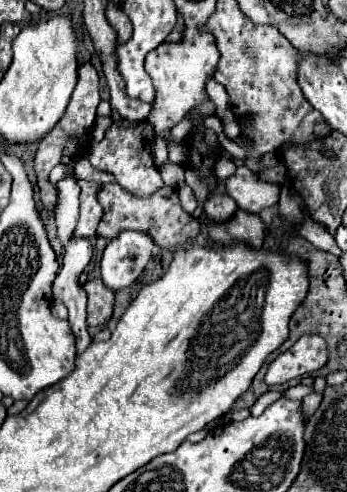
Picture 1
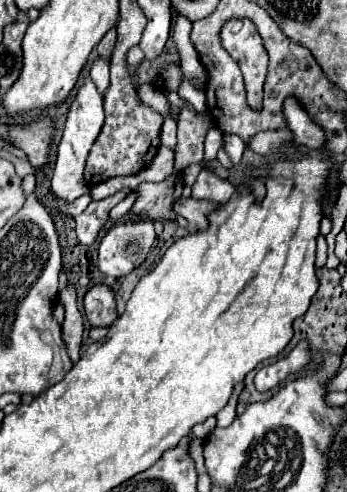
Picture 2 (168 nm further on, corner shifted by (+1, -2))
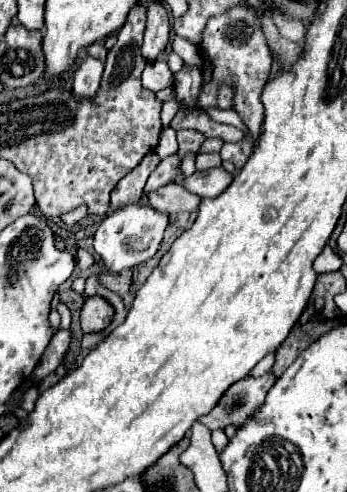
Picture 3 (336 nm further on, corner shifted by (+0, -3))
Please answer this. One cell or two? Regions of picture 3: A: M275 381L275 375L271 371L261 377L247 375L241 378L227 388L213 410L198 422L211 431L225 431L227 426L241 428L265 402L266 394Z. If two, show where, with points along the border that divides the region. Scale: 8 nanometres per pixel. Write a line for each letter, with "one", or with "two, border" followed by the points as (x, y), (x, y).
A: one

